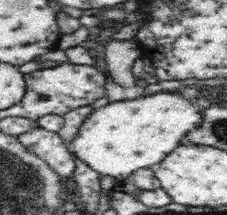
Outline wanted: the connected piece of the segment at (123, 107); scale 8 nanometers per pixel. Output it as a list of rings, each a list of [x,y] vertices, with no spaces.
[[[183,90],[159,91],[148,96],[140,96],[133,100],[109,102],[106,106],[93,109],[84,120],[78,134],[70,144],[70,151],[90,168],[102,176],[125,179],[132,176],[135,170],[145,169],[162,162],[164,156],[173,153],[184,136],[202,124],[202,112],[192,98],[186,98]]]

